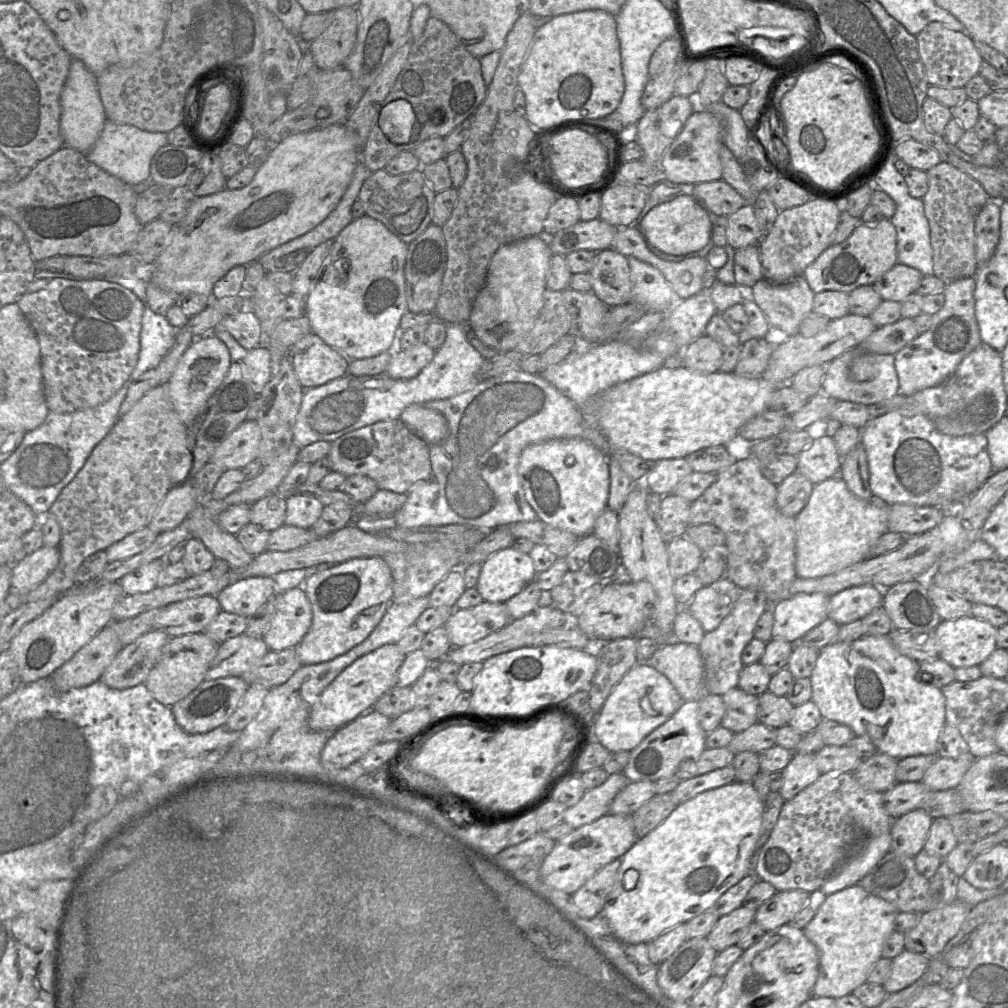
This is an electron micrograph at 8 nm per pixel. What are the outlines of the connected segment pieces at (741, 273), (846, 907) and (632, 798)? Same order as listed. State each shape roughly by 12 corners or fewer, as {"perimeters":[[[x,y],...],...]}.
{"perimeters":[[[758,245],[736,250],[734,276],[744,291],[763,279]],[[855,884],[803,929],[819,956],[812,995],[867,981],[897,907]],[[628,782],[608,814],[632,815],[656,795],[654,782]]]}

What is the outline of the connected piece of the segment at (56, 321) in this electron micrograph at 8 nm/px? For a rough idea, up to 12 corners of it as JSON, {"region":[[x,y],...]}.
{"region":[[54,278],[17,302],[50,412],[115,395],[144,303],[101,279]]}

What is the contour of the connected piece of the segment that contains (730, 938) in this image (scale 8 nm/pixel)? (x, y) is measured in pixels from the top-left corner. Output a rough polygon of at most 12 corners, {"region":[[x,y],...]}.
{"region":[[744,905],[721,916],[706,936],[720,952],[736,945],[757,909]]}

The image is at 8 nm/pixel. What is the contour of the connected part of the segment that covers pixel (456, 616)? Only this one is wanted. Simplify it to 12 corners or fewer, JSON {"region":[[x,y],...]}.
{"region":[[506,603],[456,608],[443,626],[452,647],[503,628]]}

